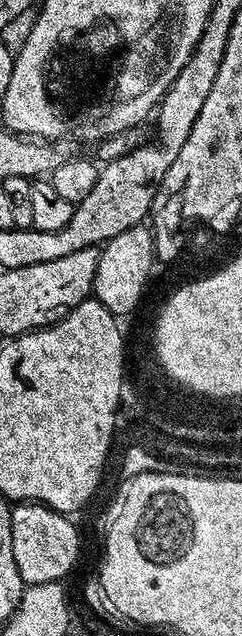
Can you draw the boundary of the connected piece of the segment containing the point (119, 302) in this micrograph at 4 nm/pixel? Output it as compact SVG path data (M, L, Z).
M145 223L136 225L119 235L115 235L110 241L106 241L104 245L100 246L100 251L99 263L95 267L92 296L99 303L103 303L103 307L107 307L107 311L111 311L114 317L124 319L128 313L136 311L137 304L140 303L141 296L144 295L145 288L149 285L149 276L153 273L153 265L155 266L153 230Z

